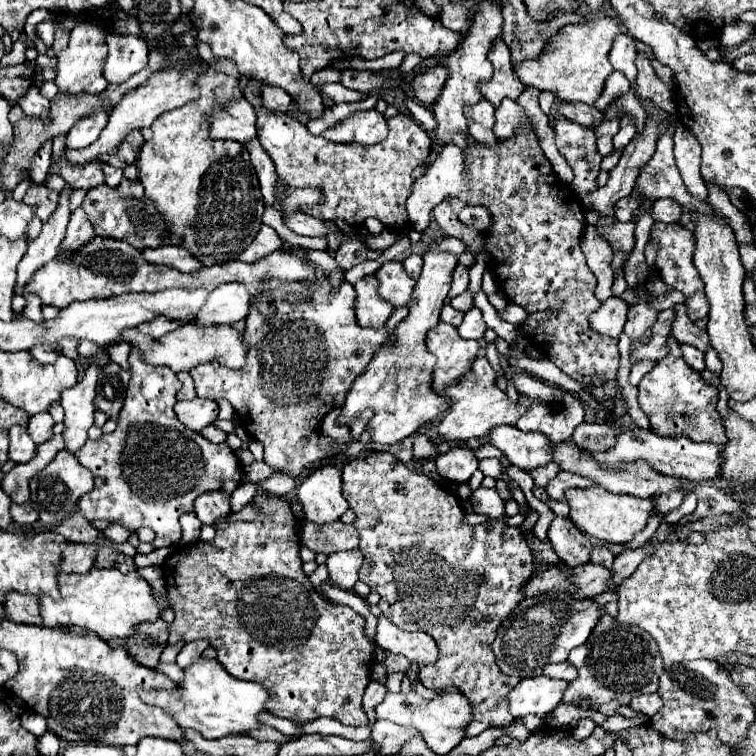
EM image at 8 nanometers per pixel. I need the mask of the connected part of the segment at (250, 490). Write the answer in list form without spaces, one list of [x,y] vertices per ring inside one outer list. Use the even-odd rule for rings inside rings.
[[[253,483],[239,485],[231,496],[231,511],[239,512],[250,503],[258,493],[258,486]]]

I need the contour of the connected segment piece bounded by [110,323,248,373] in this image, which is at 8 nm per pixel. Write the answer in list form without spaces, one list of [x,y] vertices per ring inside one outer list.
[[[188,323],[188,325],[182,325],[182,327],[174,329],[174,331],[170,331],[168,335],[164,335],[160,339],[150,339],[150,335],[144,335],[138,329],[130,329],[130,331],[122,331],[122,337],[118,337],[110,345],[122,343],[122,341],[130,343],[132,347],[138,347],[142,351],[142,359],[146,359],[148,363],[166,365],[174,373],[190,371],[192,367],[196,367],[200,363],[210,363],[210,361],[220,361],[222,365],[238,369],[238,367],[244,367],[246,351],[248,351],[246,343],[242,341],[242,335],[238,335],[238,331],[228,327],[228,325],[198,329],[194,323]]]

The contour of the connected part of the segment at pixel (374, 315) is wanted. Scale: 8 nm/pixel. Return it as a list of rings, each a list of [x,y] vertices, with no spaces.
[[[368,275],[368,277],[362,277],[354,287],[358,293],[358,303],[356,303],[358,325],[372,327],[372,329],[384,327],[394,307],[390,301],[378,295],[378,279],[374,275]]]

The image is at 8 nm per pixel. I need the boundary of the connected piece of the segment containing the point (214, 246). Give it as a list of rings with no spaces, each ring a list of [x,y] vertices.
[[[210,69],[198,79],[198,87],[202,93],[198,101],[192,101],[170,113],[162,113],[152,123],[154,137],[144,143],[136,167],[138,181],[142,181],[146,197],[154,201],[158,213],[164,215],[166,225],[170,227],[170,243],[190,251],[190,255],[198,257],[198,261],[202,261],[204,267],[212,267],[216,263],[236,259],[236,255],[240,255],[252,243],[254,235],[262,227],[264,199],[246,147],[242,147],[240,143],[218,143],[212,141],[208,135],[208,117],[212,107],[216,103],[230,101],[230,95],[240,95],[238,81],[234,77]]]

